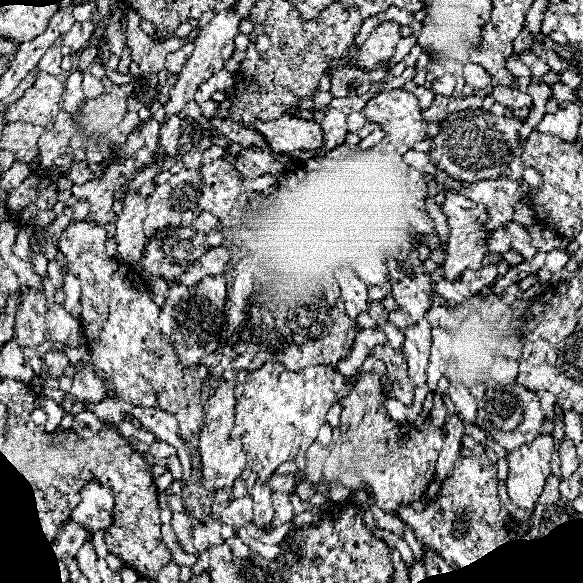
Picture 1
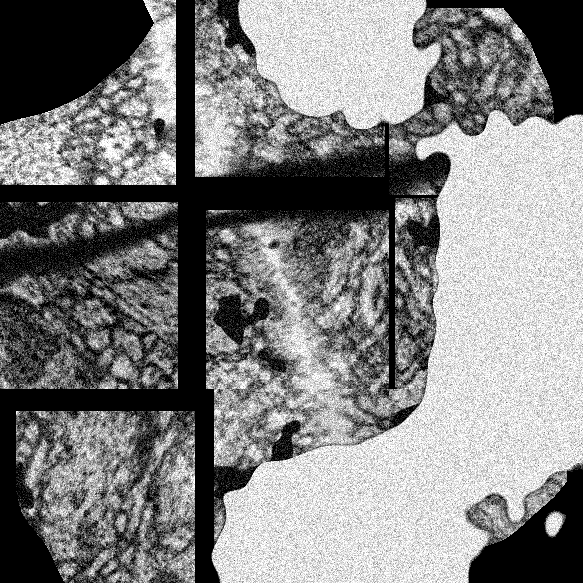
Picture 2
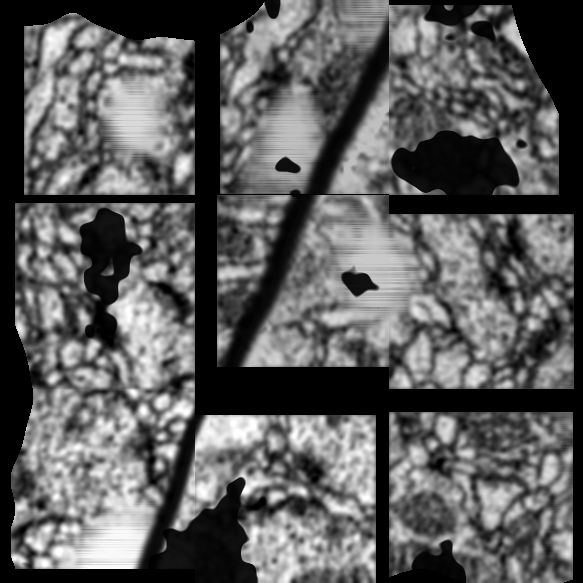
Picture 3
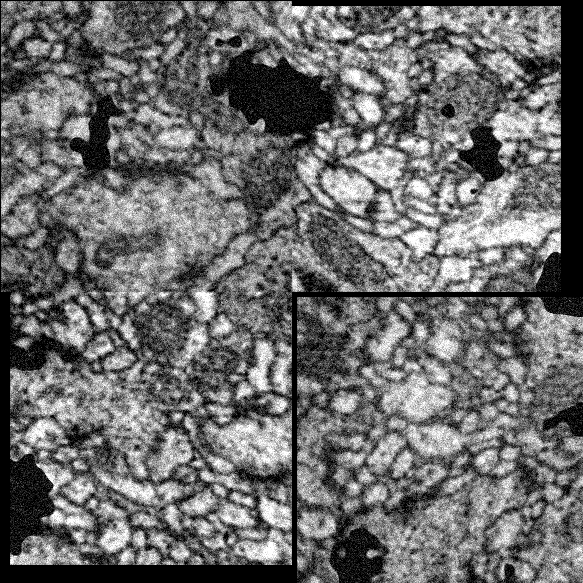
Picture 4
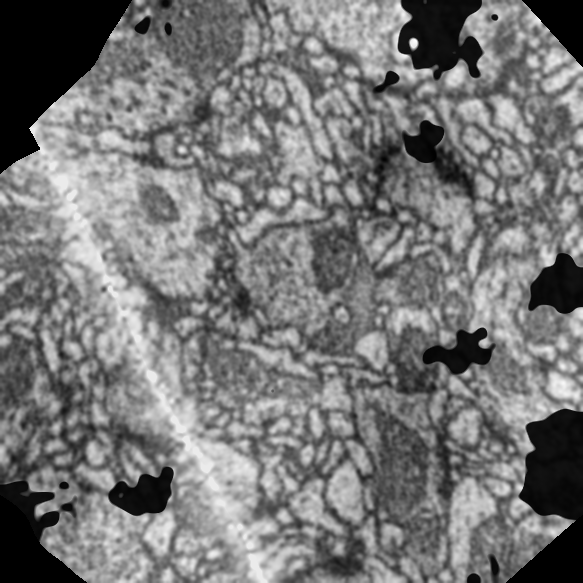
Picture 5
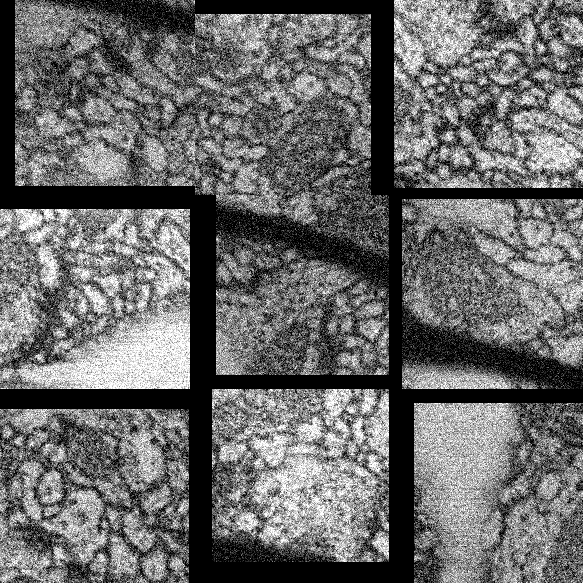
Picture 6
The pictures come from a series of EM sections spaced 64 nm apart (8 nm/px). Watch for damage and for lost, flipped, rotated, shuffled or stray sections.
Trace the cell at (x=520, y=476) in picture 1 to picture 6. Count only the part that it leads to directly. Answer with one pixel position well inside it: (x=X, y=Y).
(x=364, y=141)

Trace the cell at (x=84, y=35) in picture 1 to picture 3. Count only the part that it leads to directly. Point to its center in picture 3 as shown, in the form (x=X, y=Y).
(x=92, y=37)

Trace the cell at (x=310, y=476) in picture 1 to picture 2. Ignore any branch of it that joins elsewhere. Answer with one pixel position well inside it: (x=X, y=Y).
(x=161, y=353)

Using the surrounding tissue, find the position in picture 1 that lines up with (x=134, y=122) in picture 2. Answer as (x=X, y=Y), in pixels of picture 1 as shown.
(x=71, y=367)

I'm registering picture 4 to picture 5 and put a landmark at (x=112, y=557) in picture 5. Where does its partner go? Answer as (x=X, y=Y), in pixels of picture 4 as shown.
(x=510, y=11)

